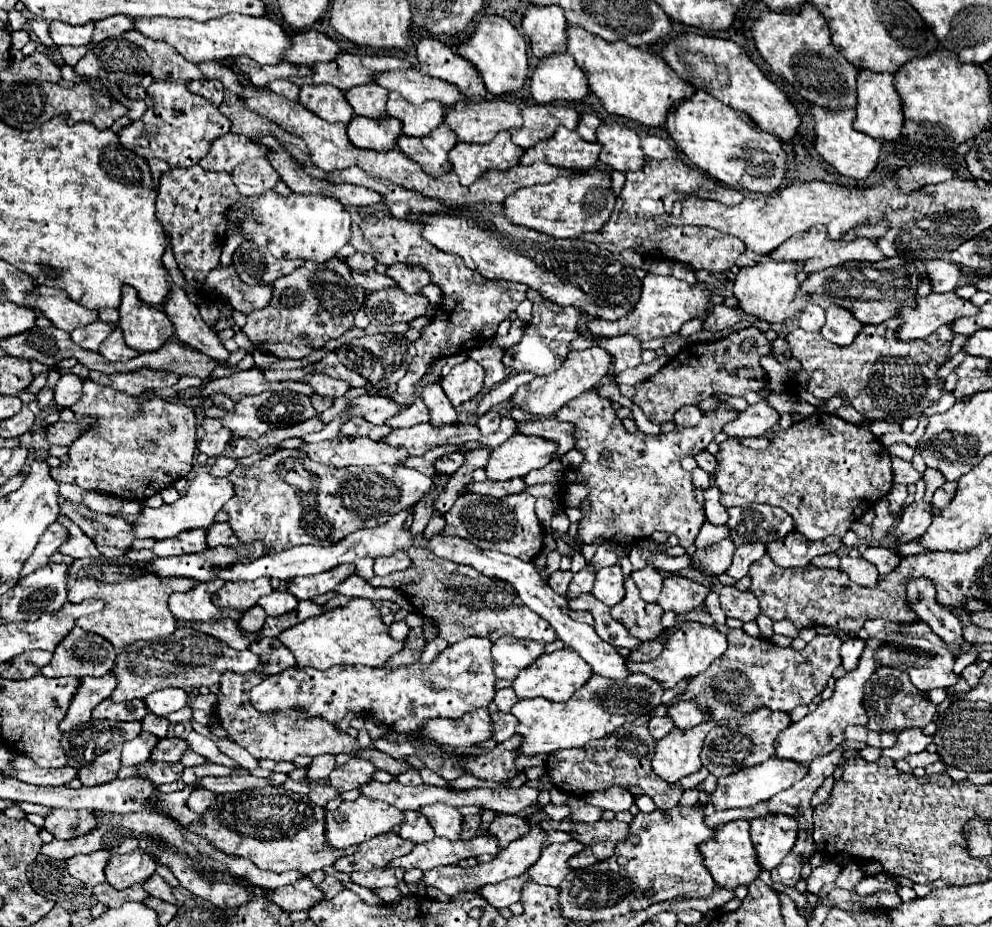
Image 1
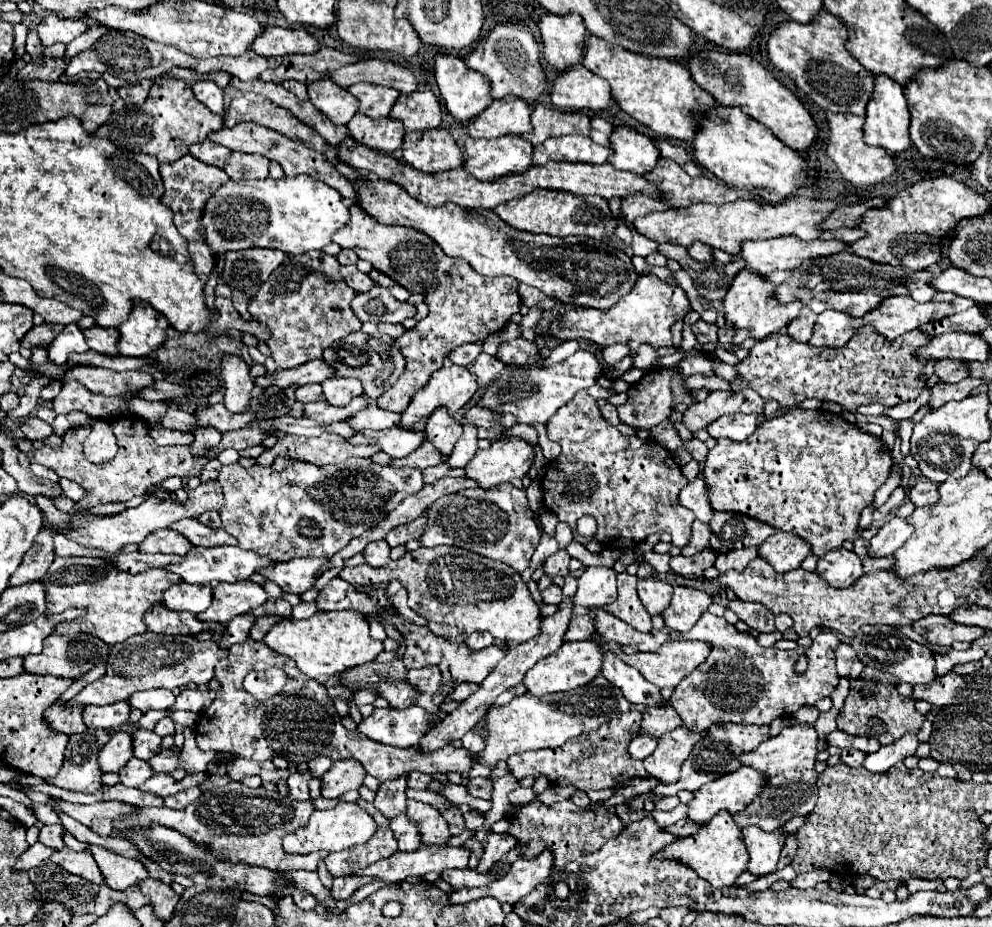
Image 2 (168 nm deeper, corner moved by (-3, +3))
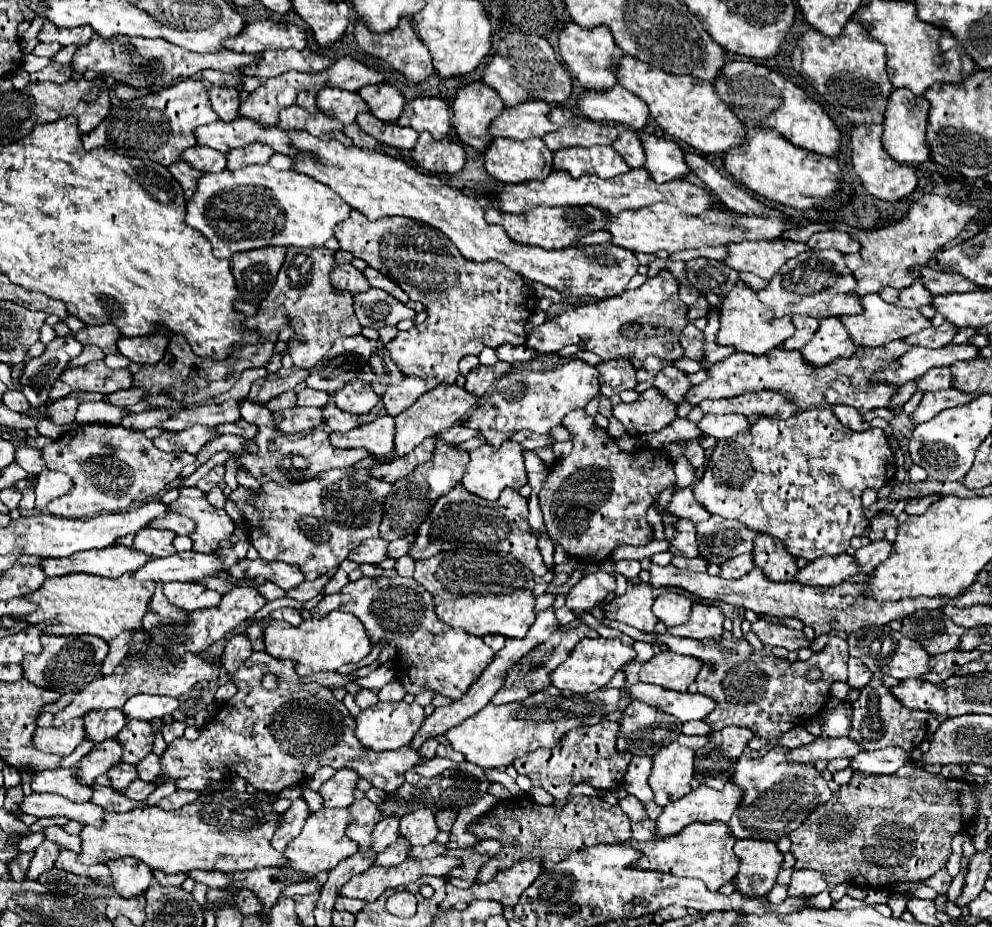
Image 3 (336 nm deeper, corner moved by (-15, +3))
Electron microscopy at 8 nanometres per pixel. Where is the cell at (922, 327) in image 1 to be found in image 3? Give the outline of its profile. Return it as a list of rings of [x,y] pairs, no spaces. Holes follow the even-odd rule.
[[[866,294],[862,298],[862,304],[864,304],[862,314],[858,314],[858,316],[838,316],[846,324],[856,346],[872,346],[872,348],[882,346],[882,344],[888,344],[890,340],[904,340],[904,338],[920,332],[922,328],[930,326],[930,320],[926,320],[918,310],[894,306],[886,300],[882,300],[880,294]]]

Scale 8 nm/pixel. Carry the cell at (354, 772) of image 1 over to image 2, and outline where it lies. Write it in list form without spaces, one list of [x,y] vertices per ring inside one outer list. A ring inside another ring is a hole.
[[[336,760],[330,770],[320,778],[322,782],[322,798],[334,800],[340,798],[348,790],[358,790],[362,786],[366,772],[356,760]]]

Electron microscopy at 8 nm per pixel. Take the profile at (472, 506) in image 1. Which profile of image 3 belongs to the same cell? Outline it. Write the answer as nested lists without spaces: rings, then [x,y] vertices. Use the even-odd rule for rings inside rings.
[[[464,486],[452,488],[452,492],[448,492],[434,504],[432,512],[428,514],[428,520],[418,528],[416,542],[410,546],[408,554],[414,560],[418,560],[414,570],[414,580],[424,588],[428,588],[428,592],[434,598],[436,616],[444,624],[452,628],[462,628],[464,632],[470,632],[480,638],[484,634],[502,634],[506,638],[524,638],[528,634],[530,626],[536,620],[536,612],[534,612],[536,596],[532,592],[536,584],[534,576],[544,576],[548,568],[542,560],[538,538],[534,536],[528,524],[528,500],[520,496],[518,490],[504,488],[496,502],[488,502],[484,498],[472,496],[468,490],[464,490]]]

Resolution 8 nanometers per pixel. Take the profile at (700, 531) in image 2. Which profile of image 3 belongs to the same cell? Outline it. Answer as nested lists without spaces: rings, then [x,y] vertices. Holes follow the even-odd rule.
[[[680,518],[676,522],[676,536],[672,538],[672,546],[670,546],[670,552],[674,556],[684,556],[684,558],[696,558],[698,556],[698,542],[696,542],[696,526],[686,520],[686,518]]]

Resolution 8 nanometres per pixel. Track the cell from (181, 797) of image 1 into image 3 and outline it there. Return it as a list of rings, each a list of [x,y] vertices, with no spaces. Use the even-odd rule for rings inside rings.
[[[92,784],[92,786],[94,786],[92,802],[110,808],[110,812],[122,812],[122,810],[132,810],[132,808],[148,808],[146,802],[130,800],[128,796],[124,796],[120,790],[116,790],[112,786],[100,786],[100,784]]]

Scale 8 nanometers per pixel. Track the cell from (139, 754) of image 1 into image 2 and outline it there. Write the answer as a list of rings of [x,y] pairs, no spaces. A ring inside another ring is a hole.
[[[116,732],[100,750],[98,764],[102,772],[118,772],[132,758],[132,740],[126,732]]]

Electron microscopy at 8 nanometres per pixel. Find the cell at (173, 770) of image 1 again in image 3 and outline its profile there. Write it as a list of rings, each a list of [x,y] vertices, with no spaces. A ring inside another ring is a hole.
[[[120,764],[120,766],[112,768],[112,772],[108,772],[108,776],[110,776],[114,788],[124,790],[138,778],[138,770],[134,764]]]

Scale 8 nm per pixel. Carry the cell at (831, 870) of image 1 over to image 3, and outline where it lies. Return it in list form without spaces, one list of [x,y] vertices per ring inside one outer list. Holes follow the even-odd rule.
[[[794,870],[792,882],[788,888],[788,896],[808,896],[820,894],[828,888],[824,872],[818,870]]]

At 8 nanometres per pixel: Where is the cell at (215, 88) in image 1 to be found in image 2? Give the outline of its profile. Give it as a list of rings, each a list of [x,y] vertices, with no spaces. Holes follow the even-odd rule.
[[[204,80],[204,82],[196,82],[192,86],[192,92],[194,92],[196,100],[200,100],[204,106],[208,106],[214,114],[222,116],[224,100],[222,100],[222,88],[220,86],[216,86],[210,80]]]

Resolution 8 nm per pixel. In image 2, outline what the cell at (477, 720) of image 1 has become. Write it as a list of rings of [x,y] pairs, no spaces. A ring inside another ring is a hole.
[[[410,706],[402,710],[374,708],[368,718],[360,720],[358,730],[380,744],[410,748],[416,746],[420,738],[432,728],[432,720],[434,714],[426,714],[420,706]]]

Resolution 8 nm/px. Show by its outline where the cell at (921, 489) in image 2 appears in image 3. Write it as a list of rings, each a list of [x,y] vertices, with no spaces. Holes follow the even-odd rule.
[[[932,494],[932,496],[918,496],[918,498],[910,498],[906,500],[906,506],[904,506],[904,512],[908,514],[922,514],[926,512],[934,502],[938,502],[942,496],[940,494]]]

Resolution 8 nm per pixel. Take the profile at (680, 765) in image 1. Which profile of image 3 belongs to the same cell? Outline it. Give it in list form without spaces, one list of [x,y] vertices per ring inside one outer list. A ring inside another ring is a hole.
[[[680,734],[670,746],[662,748],[654,756],[648,784],[654,792],[656,804],[668,806],[692,790],[690,782],[694,776],[694,754],[704,742],[708,742],[708,736]]]

